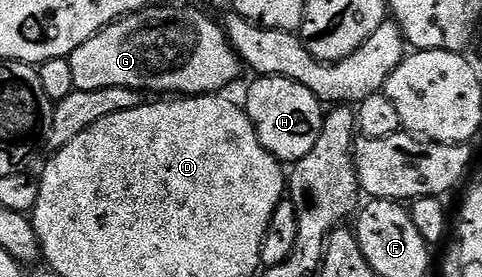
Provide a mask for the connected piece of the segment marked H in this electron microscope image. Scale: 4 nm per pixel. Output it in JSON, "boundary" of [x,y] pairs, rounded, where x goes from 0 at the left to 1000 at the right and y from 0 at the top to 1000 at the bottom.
{"boundary":[[[533,274],[529,289],[502,379],[527,444],[527,473],[544,531],[552,531],[552,545],[560,545],[560,560],[568,560],[583,588],[624,581],[643,560],[643,531],[660,516],[660,487],[676,419],[674,383],[643,325],[627,314],[627,300],[610,285]]]}

